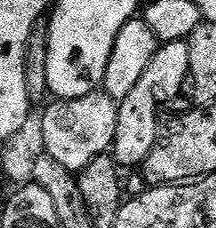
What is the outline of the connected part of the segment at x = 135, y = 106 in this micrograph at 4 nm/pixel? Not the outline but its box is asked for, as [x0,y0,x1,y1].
[111,42,189,169]

